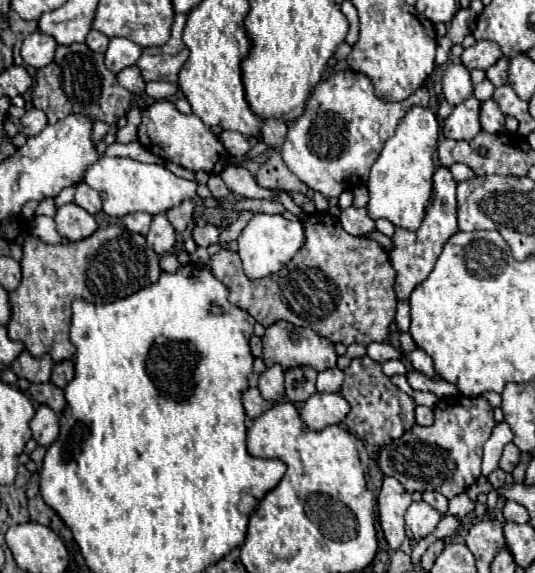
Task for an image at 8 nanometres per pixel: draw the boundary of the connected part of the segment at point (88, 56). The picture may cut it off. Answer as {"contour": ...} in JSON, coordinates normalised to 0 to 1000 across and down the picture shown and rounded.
{"contour":[[[110,79],[103,89],[99,110],[73,120],[65,131],[62,152],[62,183],[84,194],[92,215],[107,215],[133,197],[163,201],[174,211],[215,215],[237,197],[237,187],[249,166],[230,155],[219,141],[219,131],[196,117],[193,96],[170,89],[163,79]]]}

